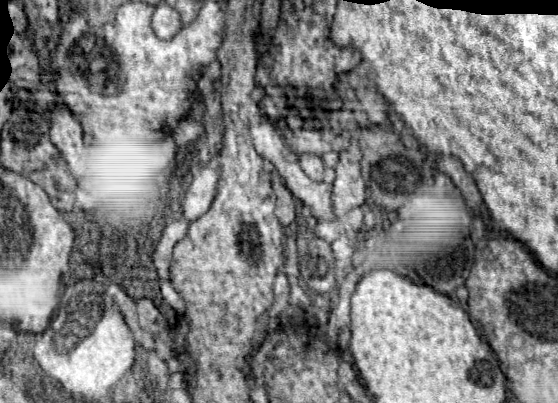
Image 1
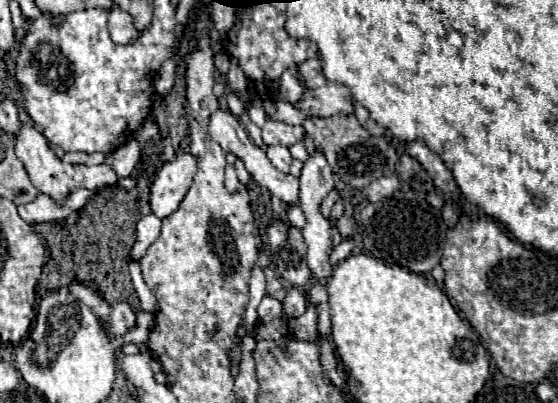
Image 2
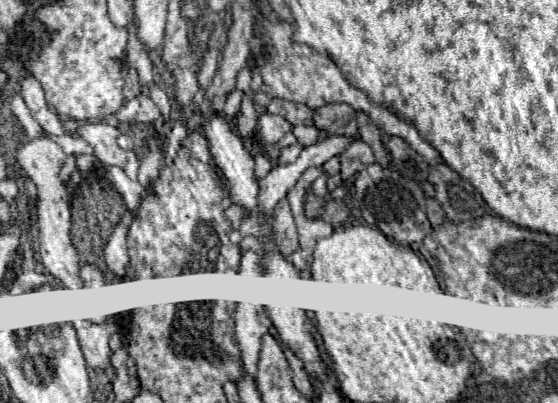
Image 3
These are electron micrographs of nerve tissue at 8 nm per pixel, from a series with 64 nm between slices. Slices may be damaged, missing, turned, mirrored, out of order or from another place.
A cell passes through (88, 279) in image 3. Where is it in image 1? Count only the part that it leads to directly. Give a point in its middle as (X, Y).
(153, 321)

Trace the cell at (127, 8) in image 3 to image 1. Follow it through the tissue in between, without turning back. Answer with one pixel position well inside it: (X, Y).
(166, 23)

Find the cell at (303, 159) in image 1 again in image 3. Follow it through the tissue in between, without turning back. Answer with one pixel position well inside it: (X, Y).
(272, 128)

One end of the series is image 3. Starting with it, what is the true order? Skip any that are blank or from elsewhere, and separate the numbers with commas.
3, 2, 1

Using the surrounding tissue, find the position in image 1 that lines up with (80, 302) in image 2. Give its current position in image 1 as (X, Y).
(103, 294)

